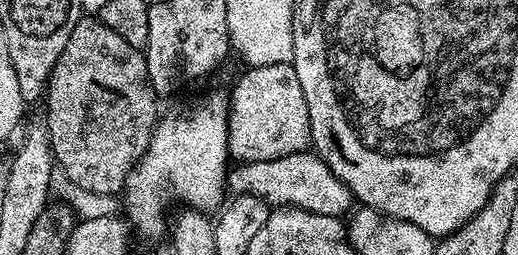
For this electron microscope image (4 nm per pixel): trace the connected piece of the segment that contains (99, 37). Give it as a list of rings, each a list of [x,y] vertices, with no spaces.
[[[83,17],[75,25],[75,29],[71,29],[71,37],[67,37],[67,46],[64,47],[63,53],[59,57],[59,61],[55,61],[55,69],[51,73],[47,92],[43,97],[45,103],[45,120],[43,126],[49,132],[49,146],[53,149],[53,158],[56,166],[59,168],[66,180],[75,184],[79,189],[87,189],[91,193],[103,193],[104,195],[116,196],[118,192],[124,188],[125,179],[133,171],[133,166],[143,157],[143,153],[147,149],[147,145],[153,136],[153,129],[157,126],[159,112],[157,112],[157,102],[159,96],[151,85],[151,77],[147,73],[147,61],[145,60],[145,52],[135,45],[127,45],[127,41],[123,41],[123,37],[119,37],[119,33],[112,32],[107,29],[107,25],[101,23],[97,17]]]

